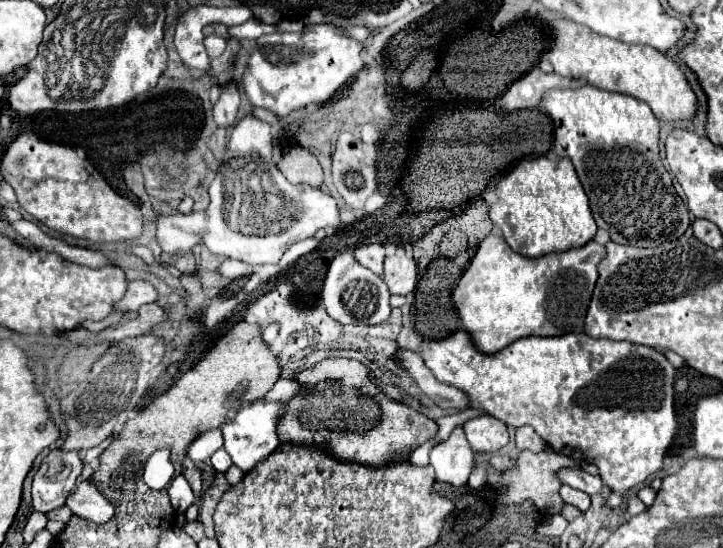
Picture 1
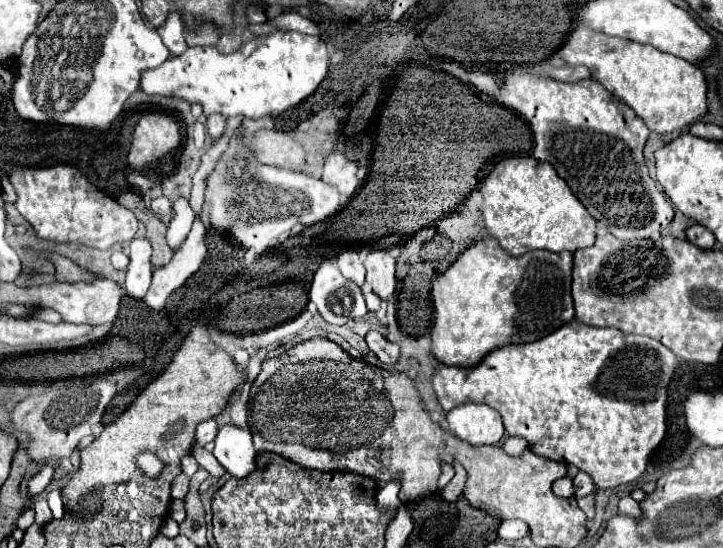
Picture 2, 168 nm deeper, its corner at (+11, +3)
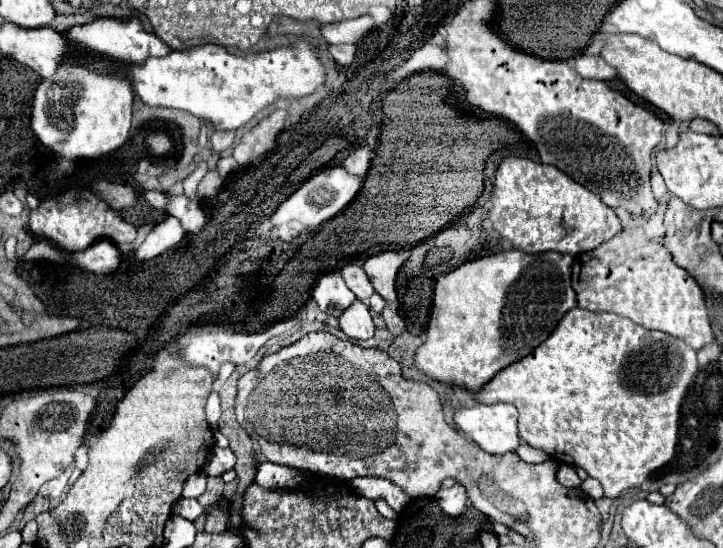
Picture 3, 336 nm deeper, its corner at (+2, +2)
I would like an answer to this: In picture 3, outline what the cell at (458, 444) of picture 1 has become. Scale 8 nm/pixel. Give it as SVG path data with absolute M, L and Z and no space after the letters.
M573 308L533 354L497 372L481 390L467 392L479 404L513 404L519 410L519 436L523 442L541 448L561 464L581 466L591 478L601 482L605 496L613 498L623 490L641 486L673 458L679 434L679 410L697 370L695 352L681 340L665 332L647 332L617 314L595 314Z

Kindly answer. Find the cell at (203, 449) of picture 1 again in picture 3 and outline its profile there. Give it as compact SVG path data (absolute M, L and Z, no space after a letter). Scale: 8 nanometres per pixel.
M213 392L207 400L207 422L213 430L219 428L219 418L221 418L221 408L219 408L219 394Z

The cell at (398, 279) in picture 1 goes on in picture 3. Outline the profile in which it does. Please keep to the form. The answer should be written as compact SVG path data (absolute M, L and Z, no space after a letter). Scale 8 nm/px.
M389 250L389 252L381 252L377 256L371 256L365 262L365 272L371 278L375 290L387 300L387 302L395 302L397 300L397 290L395 290L395 278L397 272L401 268L401 264L405 262L403 254L397 250Z

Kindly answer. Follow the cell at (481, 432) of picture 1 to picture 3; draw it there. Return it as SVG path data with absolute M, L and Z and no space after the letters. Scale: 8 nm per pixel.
M475 404L455 412L457 428L485 452L505 454L519 446L517 408L513 404Z

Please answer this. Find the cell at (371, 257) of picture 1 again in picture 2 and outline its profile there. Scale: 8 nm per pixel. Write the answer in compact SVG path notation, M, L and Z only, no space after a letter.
M344 251L342 255L338 255L338 267L342 271L342 275L356 283L356 285L364 285L364 265L362 265L362 257L356 251Z

